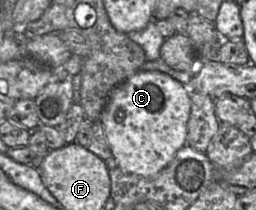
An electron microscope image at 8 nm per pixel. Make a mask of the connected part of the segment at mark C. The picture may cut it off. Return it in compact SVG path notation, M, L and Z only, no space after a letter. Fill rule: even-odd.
M138 71L116 86L109 95L100 121L118 167L129 174L151 177L168 166L176 153L187 144L187 124L191 111L188 87L159 71Z

